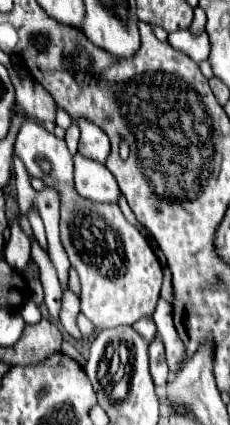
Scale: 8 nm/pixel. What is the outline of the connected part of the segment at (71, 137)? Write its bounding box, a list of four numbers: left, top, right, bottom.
[65,122,79,156]

